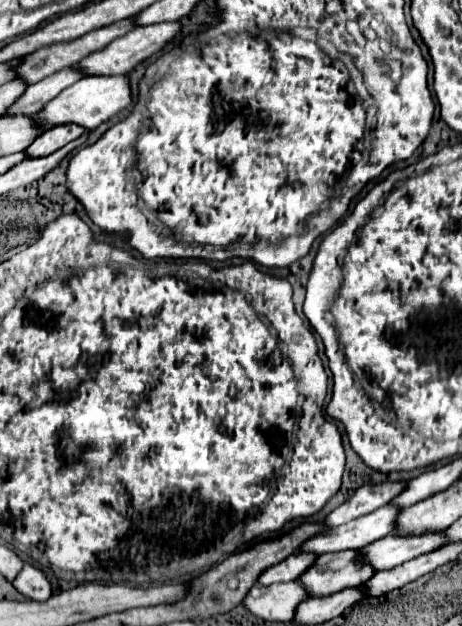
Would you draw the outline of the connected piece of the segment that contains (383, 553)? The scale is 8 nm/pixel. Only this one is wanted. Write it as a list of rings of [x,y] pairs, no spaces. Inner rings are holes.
[[[424,532],[424,534],[408,534],[408,536],[386,536],[370,546],[362,548],[360,554],[366,562],[374,566],[374,570],[392,570],[402,562],[408,562],[420,554],[438,550],[446,542],[442,532]]]

